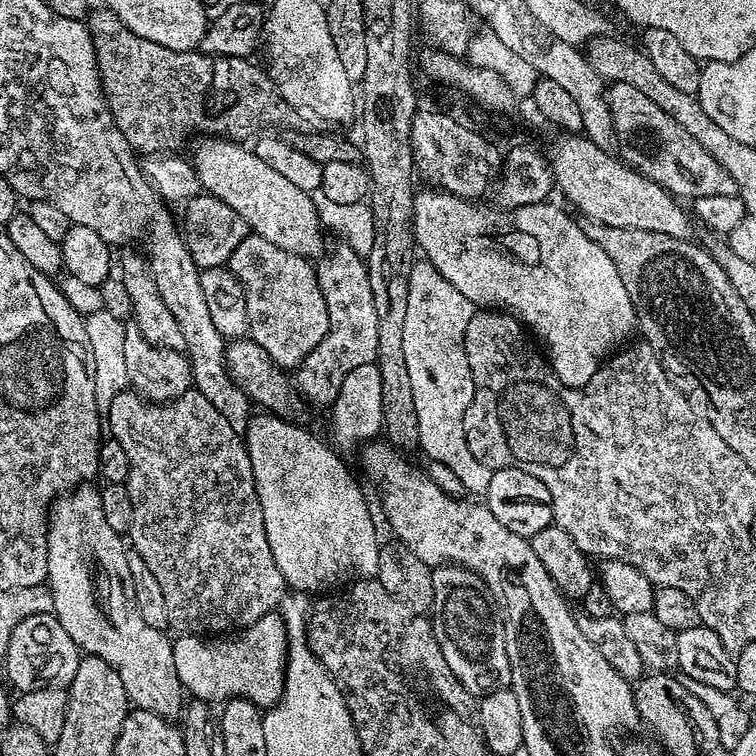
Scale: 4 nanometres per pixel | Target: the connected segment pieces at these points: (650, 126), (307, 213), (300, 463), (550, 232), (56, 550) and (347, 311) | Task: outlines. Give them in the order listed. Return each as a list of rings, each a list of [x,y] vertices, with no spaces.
[[[612,84],[607,89],[608,105],[614,122],[617,141],[625,144],[628,149],[622,152],[623,159],[631,164],[636,171],[658,182],[667,192],[671,192],[677,198],[695,198],[709,196],[710,194],[736,195],[736,183],[714,158],[666,110],[658,110],[646,94],[634,90],[634,86],[625,84]]]
[[[204,138],[199,142],[194,163],[203,191],[231,206],[244,219],[251,235],[266,238],[266,242],[305,258],[319,257],[325,251],[326,232],[316,212],[316,201],[309,193],[298,190],[283,174],[270,170],[270,165],[243,143],[223,138]]]
[[[275,414],[260,415],[264,416],[253,415],[249,419],[242,439],[254,470],[258,502],[262,502],[262,522],[270,542],[270,554],[274,554],[274,562],[282,570],[285,585],[297,592],[328,594],[349,582],[375,577],[381,541],[376,540],[376,524],[368,500],[351,470],[344,465],[341,453],[335,447],[327,448],[314,433],[291,424],[291,419]]]
[[[443,190],[424,191],[428,192],[417,191],[414,214],[412,215],[416,246],[422,253],[423,259],[429,260],[435,266],[436,272],[442,278],[446,278],[446,282],[450,282],[450,286],[454,286],[454,290],[458,290],[460,294],[466,294],[466,298],[470,298],[470,302],[477,309],[499,310],[515,316],[542,345],[543,355],[552,368],[552,373],[566,386],[584,388],[588,385],[594,378],[594,374],[600,369],[601,363],[613,355],[629,339],[627,336],[631,332],[635,333],[637,331],[636,311],[630,302],[630,294],[626,294],[626,286],[622,286],[622,278],[618,275],[618,266],[614,266],[614,262],[610,262],[610,254],[606,254],[606,250],[602,250],[602,246],[598,246],[598,242],[594,242],[589,238],[584,233],[583,227],[579,223],[576,225],[558,205],[552,204],[553,202],[545,202],[507,210],[501,210],[495,206],[479,208],[479,203],[465,200],[462,196],[455,196]]]
[[[85,482],[81,484],[79,488],[73,488],[71,492],[53,500],[51,508],[48,509],[48,579],[46,583],[54,594],[52,612],[55,615],[56,621],[62,626],[62,630],[66,630],[66,634],[70,634],[70,638],[74,641],[77,648],[80,649],[81,653],[102,658],[102,662],[106,662],[115,670],[118,674],[118,678],[122,678],[122,686],[126,686],[126,694],[128,695],[129,701],[131,701],[137,709],[152,711],[154,714],[165,718],[176,718],[181,715],[182,709],[186,703],[186,693],[182,685],[180,685],[178,670],[174,670],[172,640],[169,639],[169,637],[164,637],[165,633],[161,631],[161,629],[155,628],[154,626],[146,626],[146,622],[142,622],[142,614],[138,614],[138,606],[134,602],[134,586],[130,578],[128,554],[129,549],[126,547],[125,537],[121,535],[121,533],[115,532],[113,528],[106,523],[106,517],[102,515],[102,502],[100,501],[99,487]]]
[[[340,242],[337,245],[332,253],[329,251],[327,254],[321,255],[315,265],[318,286],[322,290],[322,298],[326,298],[326,314],[330,318],[326,338],[322,338],[322,342],[318,342],[318,346],[314,346],[314,350],[310,350],[308,357],[294,372],[294,384],[299,395],[304,398],[309,396],[314,403],[324,404],[324,406],[331,406],[336,401],[338,390],[342,390],[342,381],[345,380],[346,374],[350,374],[350,370],[373,363],[378,354],[378,318],[374,310],[374,294],[370,290],[370,278],[365,257],[350,250],[348,244]]]

